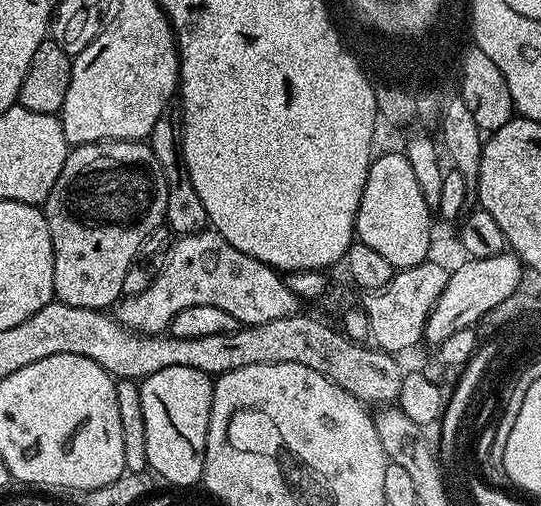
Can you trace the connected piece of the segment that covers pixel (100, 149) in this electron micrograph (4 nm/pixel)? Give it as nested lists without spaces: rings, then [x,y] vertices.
[[[108,139],[100,143],[79,143],[67,154],[64,169],[60,169],[60,177],[56,177],[56,185],[52,185],[52,193],[48,193],[44,204],[48,229],[52,233],[52,249],[54,250],[54,299],[64,305],[76,305],[80,309],[100,311],[110,309],[123,298],[124,276],[128,273],[128,265],[138,258],[140,245],[144,245],[144,237],[157,227],[163,226],[168,205],[168,185],[166,174],[156,161],[149,142],[132,139]]]

